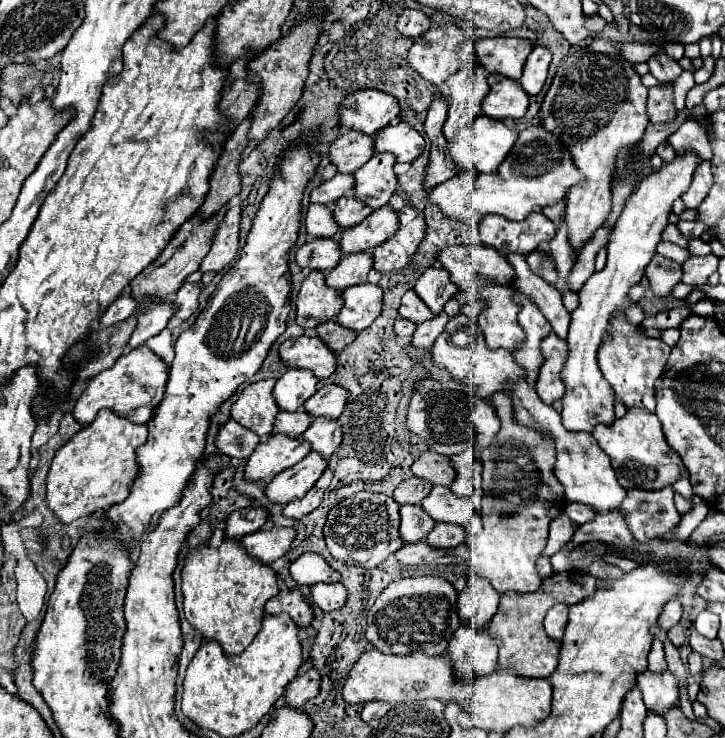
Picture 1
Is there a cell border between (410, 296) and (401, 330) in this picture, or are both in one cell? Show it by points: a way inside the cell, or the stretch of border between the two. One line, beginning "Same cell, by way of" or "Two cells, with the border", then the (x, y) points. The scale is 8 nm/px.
Two cells, with the border (399, 318), (404, 318), (413, 321), (415, 324), (417, 324)

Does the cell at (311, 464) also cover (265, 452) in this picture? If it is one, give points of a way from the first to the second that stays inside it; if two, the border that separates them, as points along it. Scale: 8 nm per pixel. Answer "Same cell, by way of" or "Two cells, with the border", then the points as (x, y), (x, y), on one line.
Two cells, with the border (265, 482), (269, 478), (279, 475), (282, 471), (302, 461), (311, 451)

